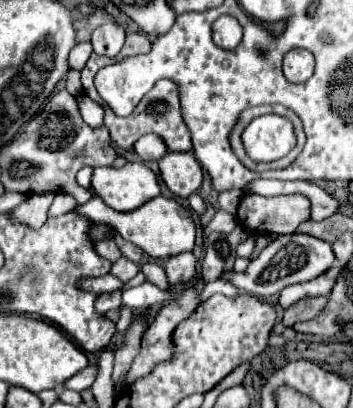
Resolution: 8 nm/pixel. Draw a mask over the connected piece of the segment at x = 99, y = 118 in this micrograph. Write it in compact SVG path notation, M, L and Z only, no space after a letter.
M79 95L77 103L79 103L81 117L85 119L87 125L91 125L91 127L101 127L103 125L103 107L99 103L89 99L87 95Z

